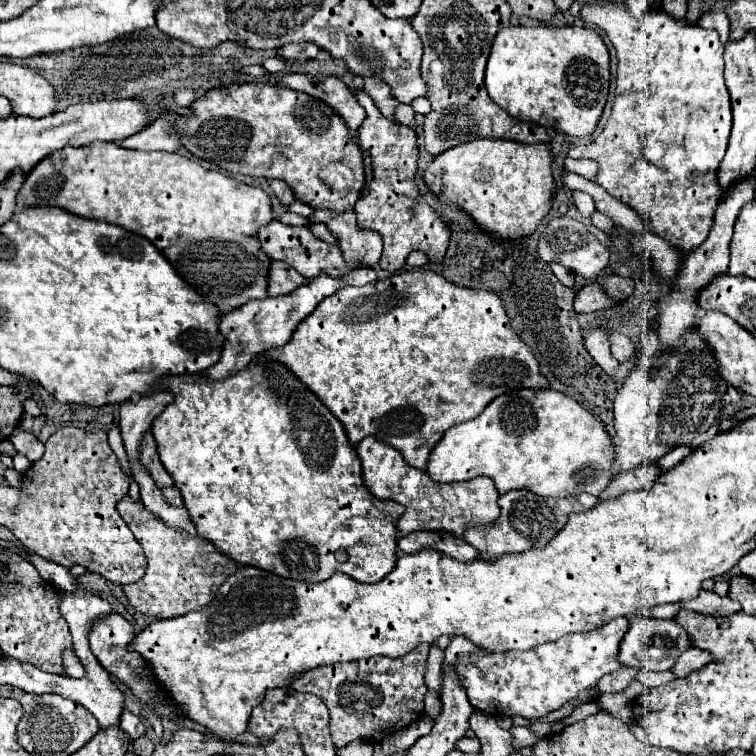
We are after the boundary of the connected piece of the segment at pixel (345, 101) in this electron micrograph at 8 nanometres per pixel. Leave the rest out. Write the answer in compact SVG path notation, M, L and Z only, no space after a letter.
M279 74L277 84L305 92L333 106L349 126L351 134L355 134L361 122L365 120L363 106L357 102L355 94L345 86L345 82L339 80L337 76L317 78L311 74Z

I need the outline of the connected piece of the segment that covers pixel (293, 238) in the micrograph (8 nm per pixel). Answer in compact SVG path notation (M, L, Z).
M275 220L259 230L259 240L261 240L261 248L269 254L271 260L279 260L293 266L305 278L315 278L319 274L329 274L333 278L339 278L339 274L353 270L353 266L345 262L341 246L337 242L335 244L323 242L307 226L285 226L279 220Z

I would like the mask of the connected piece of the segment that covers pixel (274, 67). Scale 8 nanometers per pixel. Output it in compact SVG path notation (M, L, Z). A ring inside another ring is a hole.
M279 56L267 58L267 60L263 62L265 70L269 70L269 72L283 72L285 68L291 68L291 66L299 66L299 64L303 64L303 62L285 62L285 60L283 60L283 58L279 58Z

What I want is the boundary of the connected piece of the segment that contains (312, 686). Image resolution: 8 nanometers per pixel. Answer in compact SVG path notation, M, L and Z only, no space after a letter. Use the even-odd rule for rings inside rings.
M429 644L417 646L403 658L373 656L369 660L357 660L345 664L343 670L335 666L319 666L299 676L291 686L299 692L309 692L319 696L331 714L331 740L335 746L345 746L353 740L381 742L389 734L403 730L413 720L423 714L423 700L427 694L425 686L425 662L429 654ZM361 682L361 684L343 684Z

